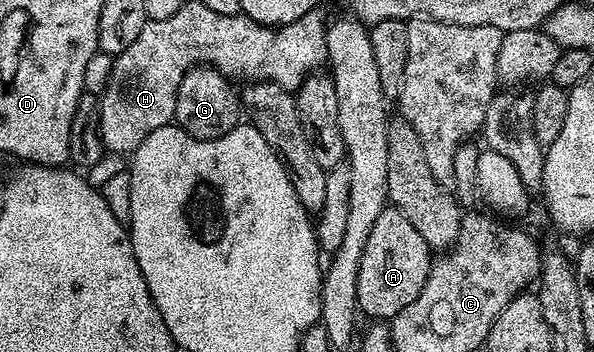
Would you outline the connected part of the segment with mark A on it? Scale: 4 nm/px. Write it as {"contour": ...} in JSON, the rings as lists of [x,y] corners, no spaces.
{"contour":[[[387,206],[381,217],[377,217],[369,241],[365,241],[365,253],[361,253],[361,269],[357,273],[358,310],[372,315],[370,318],[375,321],[391,320],[405,305],[417,301],[417,293],[425,289],[432,262],[432,248],[413,229],[413,221],[397,208]]]}

